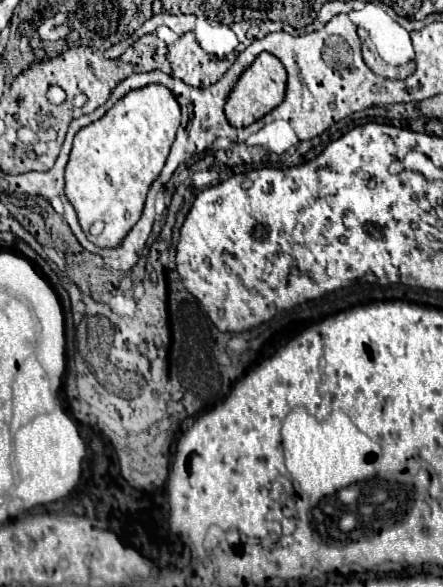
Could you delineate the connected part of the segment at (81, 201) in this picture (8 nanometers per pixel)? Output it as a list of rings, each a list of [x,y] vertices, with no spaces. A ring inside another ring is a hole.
[[[147,84],[127,92],[103,118],[75,134],[65,172],[65,194],[93,244],[117,246],[141,218],[149,186],[169,156],[179,122],[181,108],[173,92],[163,84]]]

